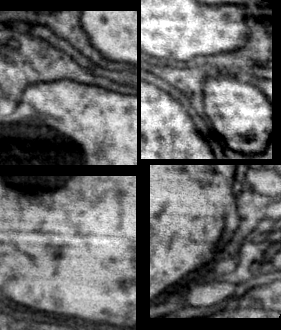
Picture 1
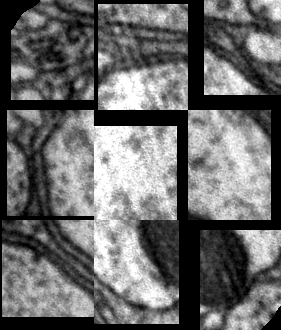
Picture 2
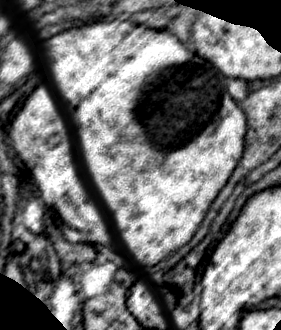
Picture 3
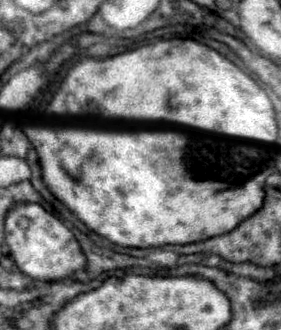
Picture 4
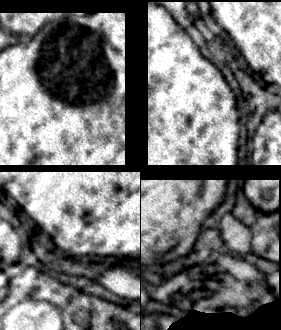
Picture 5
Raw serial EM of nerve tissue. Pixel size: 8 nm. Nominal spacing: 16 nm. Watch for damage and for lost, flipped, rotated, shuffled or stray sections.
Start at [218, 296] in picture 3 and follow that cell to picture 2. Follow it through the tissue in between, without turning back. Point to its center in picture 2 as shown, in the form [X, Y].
[43, 312]

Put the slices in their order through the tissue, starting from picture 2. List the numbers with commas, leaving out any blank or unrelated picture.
2, 3, 1, 5, 4

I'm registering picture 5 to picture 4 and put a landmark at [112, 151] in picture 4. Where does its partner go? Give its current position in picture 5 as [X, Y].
[168, 147]

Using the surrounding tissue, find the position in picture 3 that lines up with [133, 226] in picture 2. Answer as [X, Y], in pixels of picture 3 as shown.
[167, 159]

